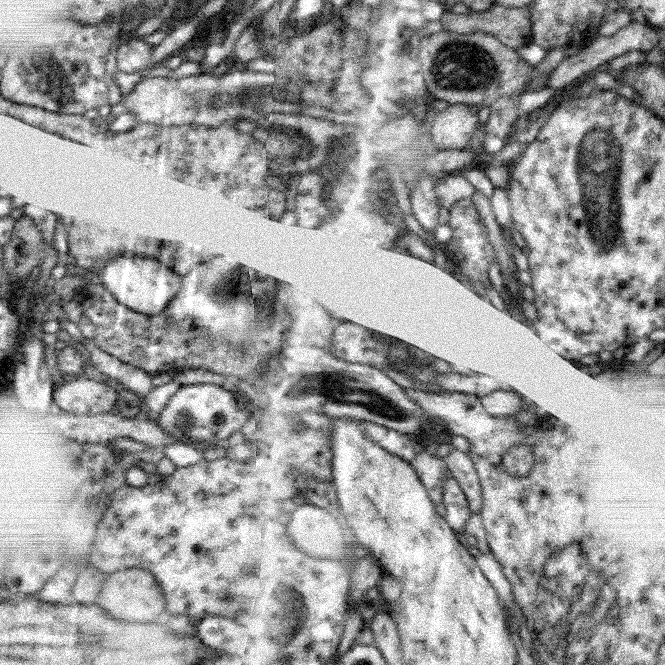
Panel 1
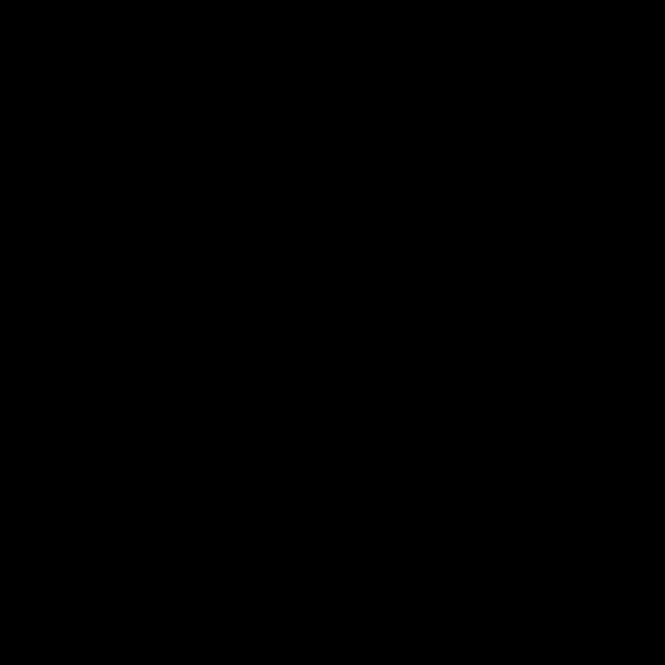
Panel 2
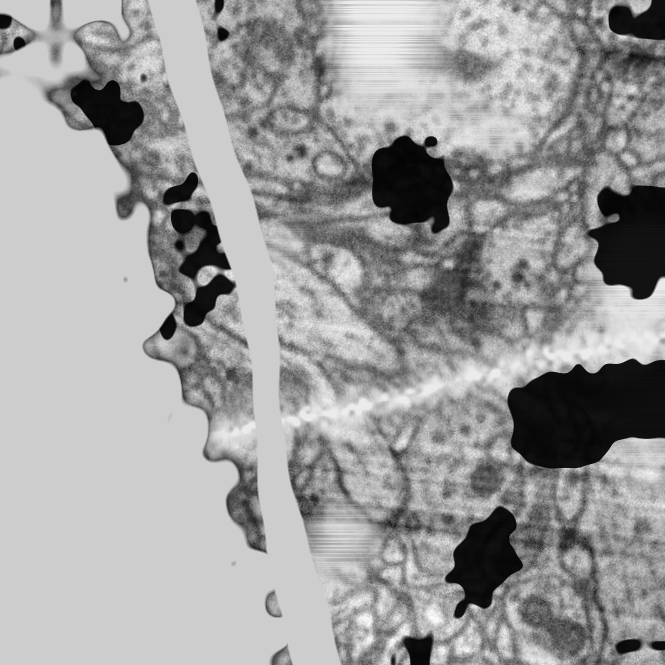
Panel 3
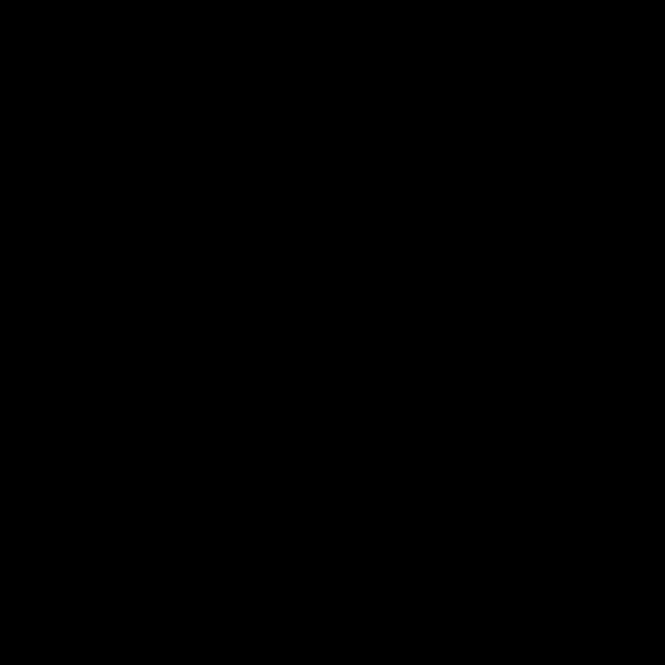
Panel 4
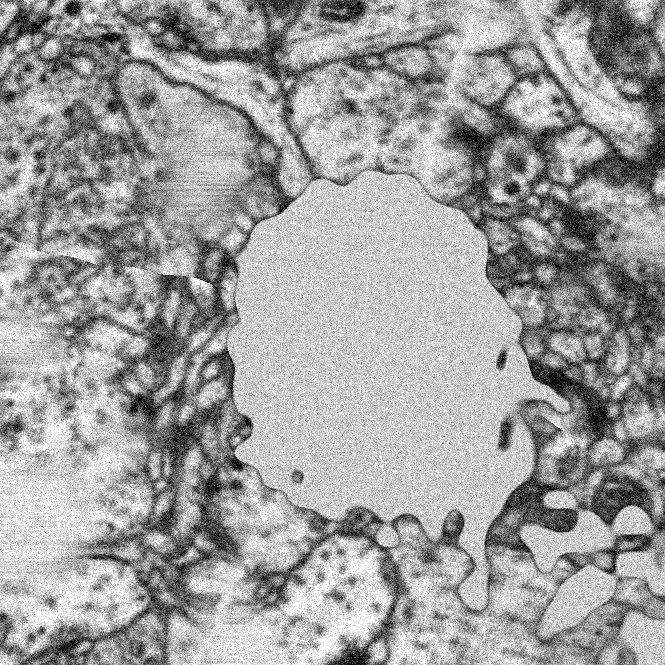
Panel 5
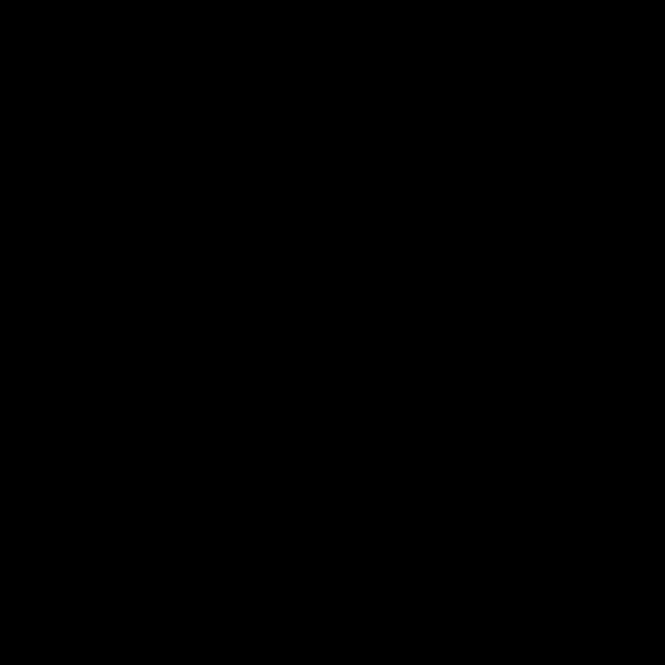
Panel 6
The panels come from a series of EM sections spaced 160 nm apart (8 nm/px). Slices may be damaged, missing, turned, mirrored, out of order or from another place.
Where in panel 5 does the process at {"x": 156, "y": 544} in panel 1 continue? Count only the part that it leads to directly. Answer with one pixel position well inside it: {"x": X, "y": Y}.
{"x": 358, "y": 126}

